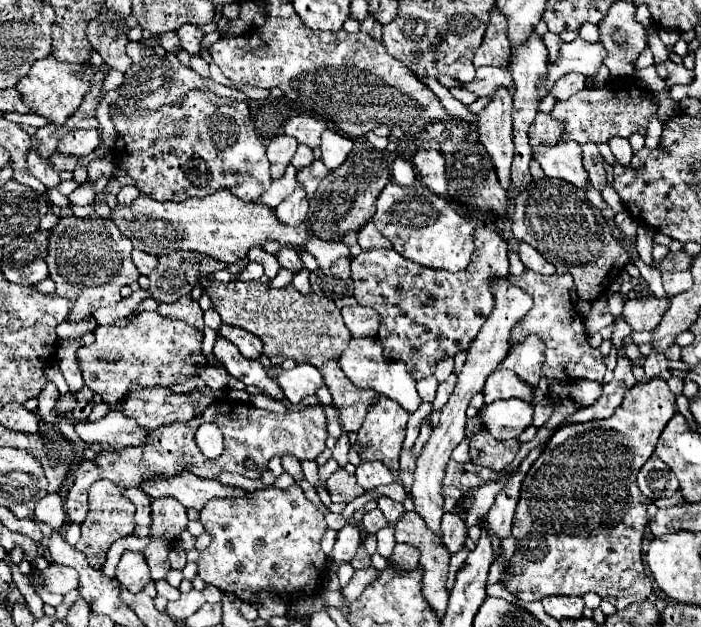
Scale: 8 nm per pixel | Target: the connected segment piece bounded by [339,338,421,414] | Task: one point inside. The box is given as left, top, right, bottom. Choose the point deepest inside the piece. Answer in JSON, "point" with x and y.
{"point":[363,362]}

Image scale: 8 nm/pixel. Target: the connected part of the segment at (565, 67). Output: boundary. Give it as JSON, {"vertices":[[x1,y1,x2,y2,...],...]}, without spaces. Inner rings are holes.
{"vertices":[[575,38,573,42,563,42,557,60,547,62,547,74,539,82,539,98,543,100,563,74,579,70,581,74,593,76,601,64,603,64,603,48,599,46,599,42,591,44,581,38]]}

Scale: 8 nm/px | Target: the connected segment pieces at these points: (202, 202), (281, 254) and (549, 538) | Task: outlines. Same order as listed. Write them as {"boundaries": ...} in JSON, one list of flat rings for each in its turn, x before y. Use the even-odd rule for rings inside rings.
{"boundaries":[[[219,190,205,198,187,198,181,202,157,202,147,196,139,196,131,206,115,206,109,218,117,224,123,236,133,242,133,248,153,256,161,256,171,250,191,250,207,254,219,262,237,262,253,246,263,246,267,240,279,244,291,244,303,248,309,242,307,222,301,226,287,226,275,218,273,208,261,202,239,202,229,190]],[[291,246,281,248,281,250,277,252,277,260,279,260,279,264,281,264,283,268,287,268,287,270,291,270,291,272,295,272,295,274,305,268,303,262,301,262,301,258,299,258,299,254,297,254,297,250,291,248]],[[653,378,647,384,633,386,611,418,563,426,553,434,547,450,543,450,535,466,527,472,515,510,513,536,517,548,509,564,511,582,505,582,511,594,523,602,535,602,545,596,583,596,595,592,603,600,609,600,617,610,625,610,629,604,643,602,653,594,653,584,645,574,641,556,641,542,647,524,645,510,651,500,641,494,637,472,655,452,663,428,675,414,675,394,663,378]]]}

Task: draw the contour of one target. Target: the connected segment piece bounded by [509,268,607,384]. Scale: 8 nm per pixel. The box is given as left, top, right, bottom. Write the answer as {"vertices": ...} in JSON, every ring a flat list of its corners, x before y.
{"vertices":[[525,268,525,272,517,278,513,274,509,274,509,282,513,286,519,286,533,298,533,308,511,330,509,344,519,344,531,334,535,334,543,340,547,358,543,362,541,376,547,378,547,384,555,384,555,382,569,384,579,378,601,382,607,368,603,364,601,352,589,344,589,336,587,336,585,324,583,324,583,318,577,314,575,304,569,298,569,290,573,288,571,274,543,276,543,274,537,274,537,272]]}

